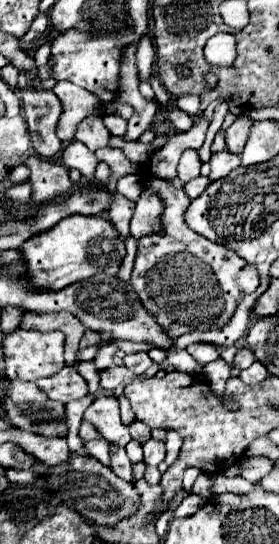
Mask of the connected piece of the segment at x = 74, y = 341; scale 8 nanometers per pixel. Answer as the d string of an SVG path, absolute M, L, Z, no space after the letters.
M62 311L60 315L36 315L36 313L24 313L20 319L18 329L36 329L36 331L62 331L66 335L66 347L64 347L64 359L66 365L76 365L76 353L78 343L84 335L84 325L74 315L68 315L68 311Z

